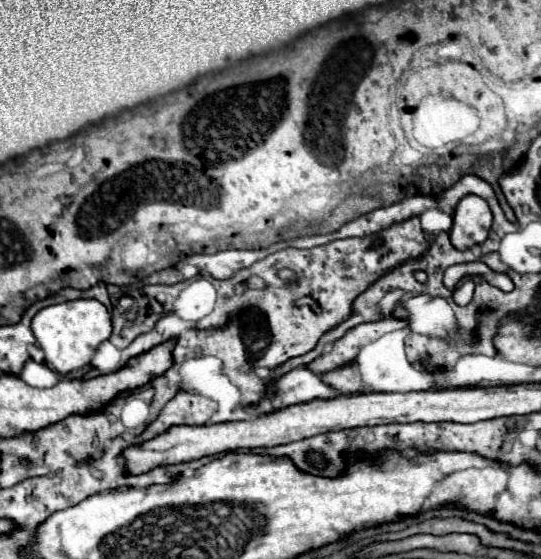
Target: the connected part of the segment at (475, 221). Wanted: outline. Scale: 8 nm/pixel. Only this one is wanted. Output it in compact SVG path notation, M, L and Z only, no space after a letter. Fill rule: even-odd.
M475 194L463 196L453 216L453 228L449 234L451 244L457 250L463 250L485 242L491 228L491 220L493 220L491 210L483 198Z

